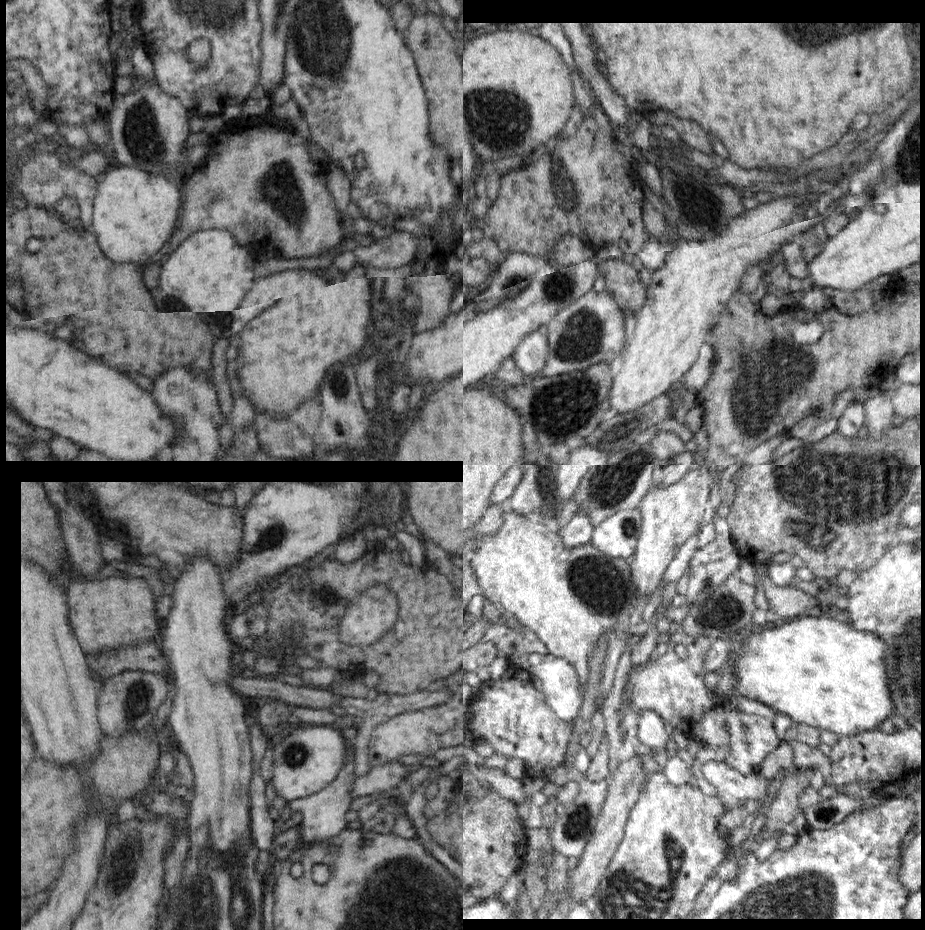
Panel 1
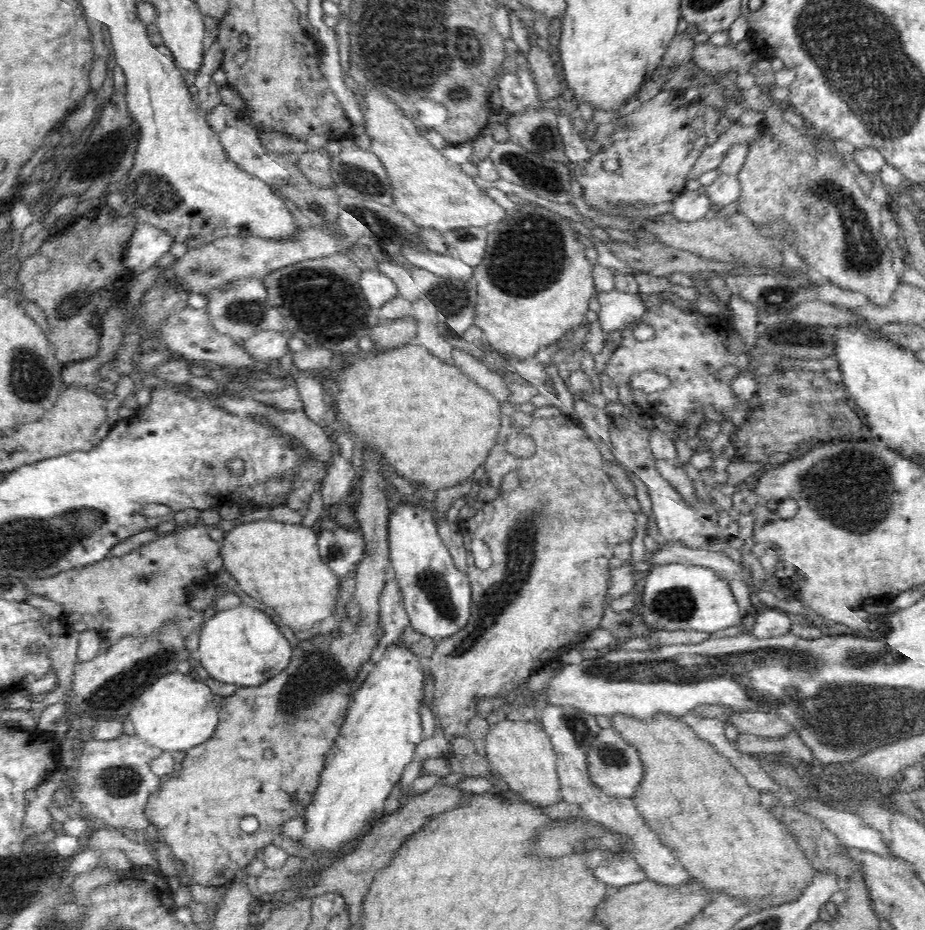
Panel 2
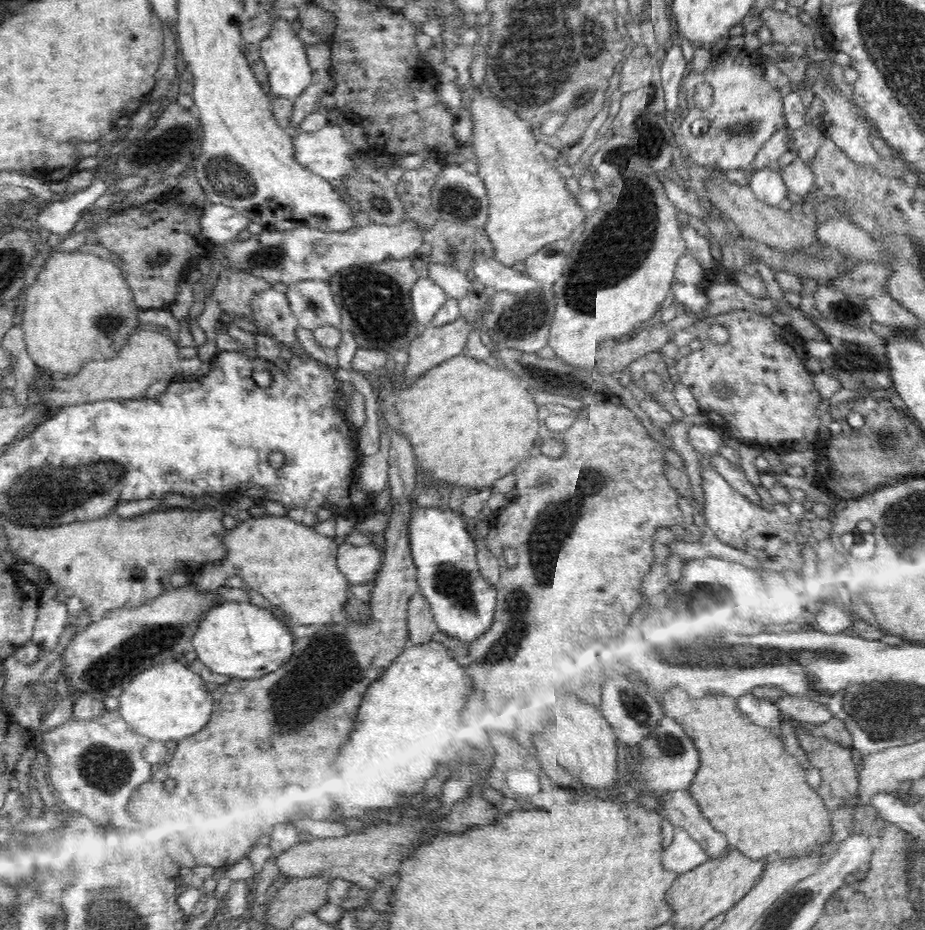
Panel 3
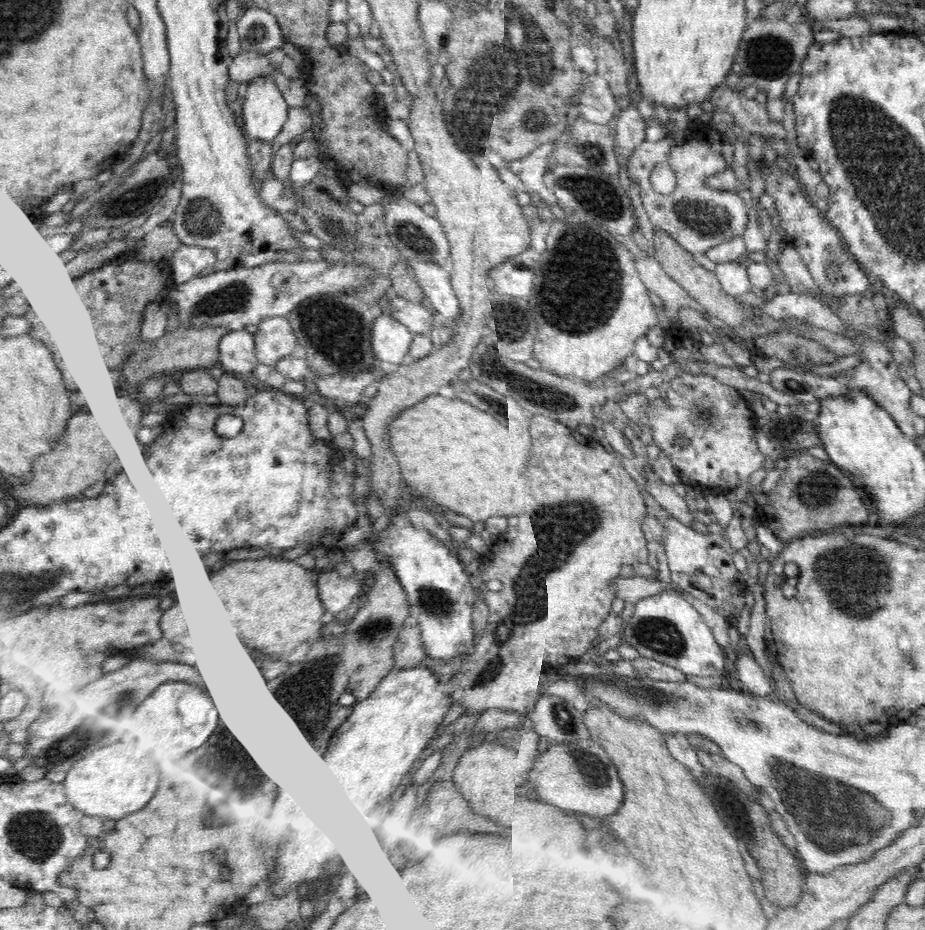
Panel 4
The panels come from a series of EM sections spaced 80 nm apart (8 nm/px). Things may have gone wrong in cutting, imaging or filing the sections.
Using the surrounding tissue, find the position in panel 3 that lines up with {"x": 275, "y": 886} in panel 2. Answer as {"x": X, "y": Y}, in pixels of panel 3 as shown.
{"x": 277, "y": 865}

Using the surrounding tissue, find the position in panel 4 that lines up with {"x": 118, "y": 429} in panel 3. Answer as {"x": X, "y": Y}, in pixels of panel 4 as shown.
{"x": 70, "y": 526}

